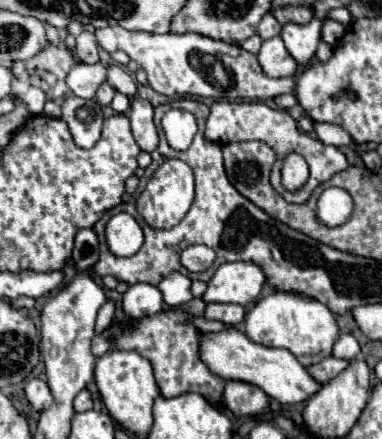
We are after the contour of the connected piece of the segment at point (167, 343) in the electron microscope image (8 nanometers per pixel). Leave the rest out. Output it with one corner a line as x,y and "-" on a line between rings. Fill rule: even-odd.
168,309
160,311
152,317
144,317
140,321
126,321
126,331
116,339
116,345
112,349
124,349
124,351
136,351
142,357
146,357
152,363
156,383
160,387
160,393
164,397
176,397
182,393
200,393
210,403
220,405
222,391
224,391
224,379
212,375
208,367
198,357
198,339
200,331
186,323
190,315
180,309

